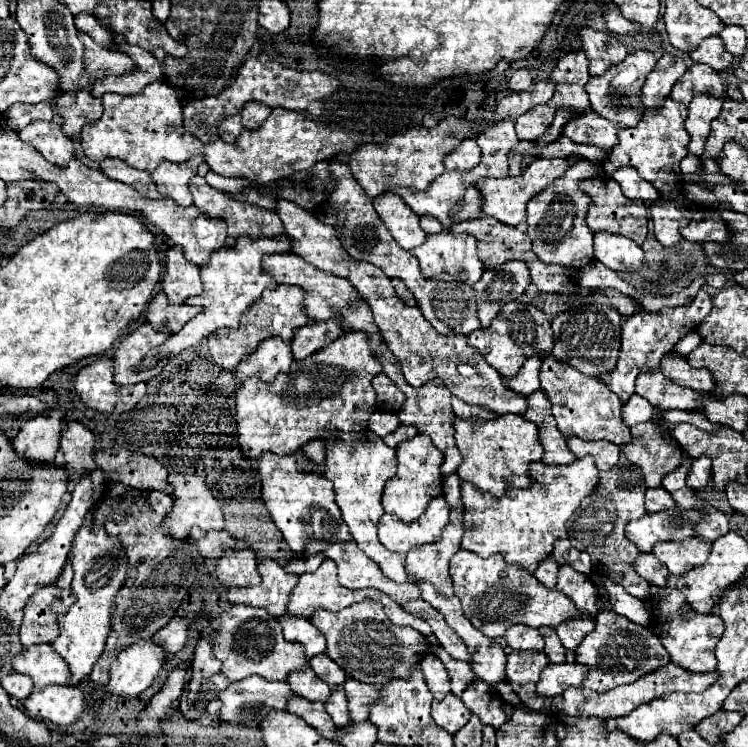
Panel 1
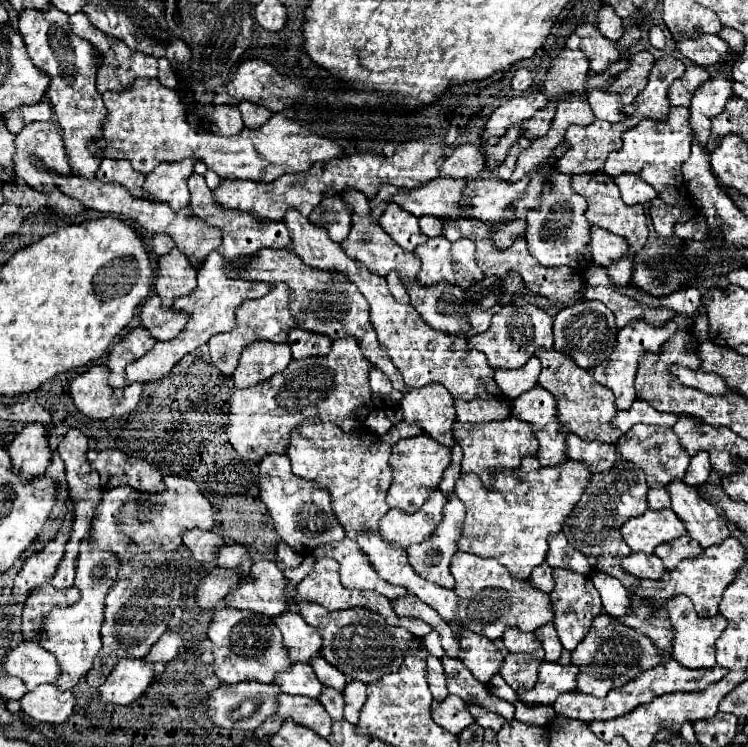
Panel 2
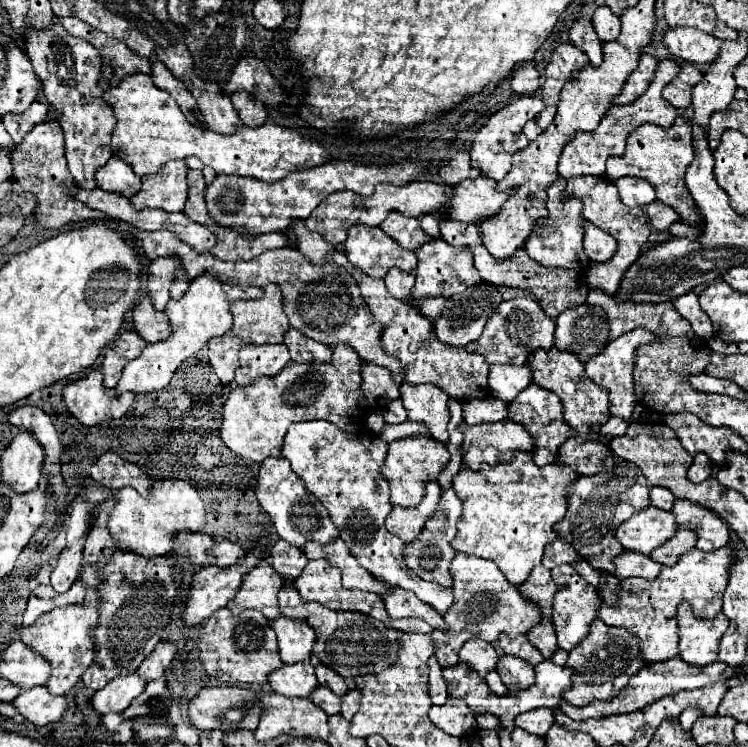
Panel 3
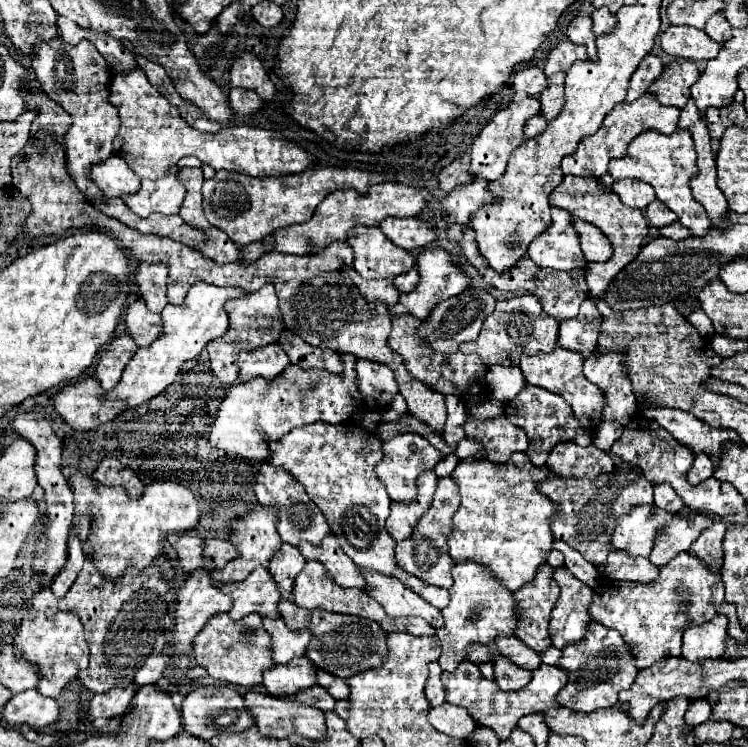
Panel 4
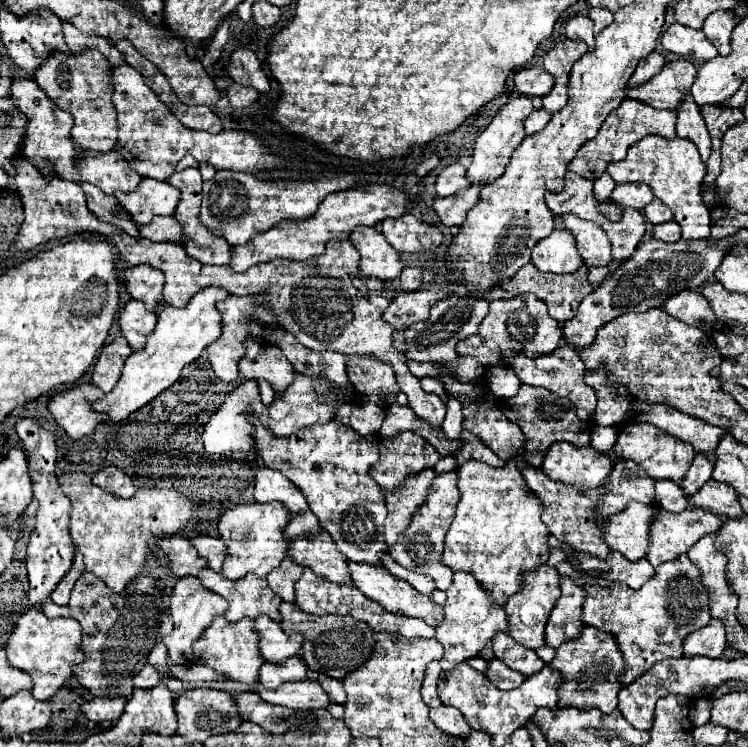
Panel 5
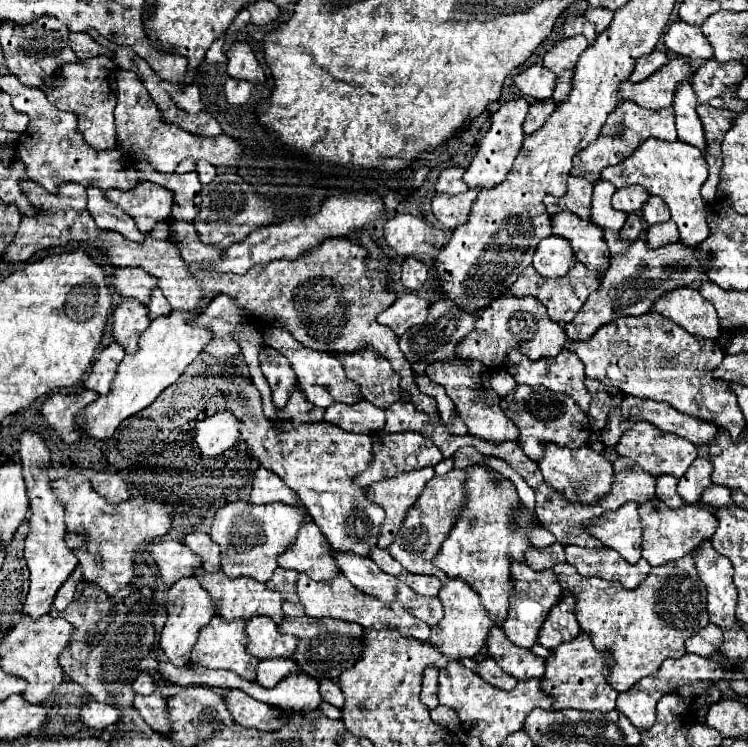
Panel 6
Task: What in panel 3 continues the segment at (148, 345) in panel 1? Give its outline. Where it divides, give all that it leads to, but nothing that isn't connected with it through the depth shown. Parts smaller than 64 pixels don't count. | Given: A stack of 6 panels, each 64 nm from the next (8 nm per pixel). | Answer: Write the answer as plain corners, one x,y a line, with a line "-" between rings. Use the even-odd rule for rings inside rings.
134,330
120,334
112,342
112,346
104,354
104,362
102,362
102,368
100,368
102,374
104,374
104,386
106,388
114,388
118,384
124,366
130,360
134,360
144,346
146,346
146,342

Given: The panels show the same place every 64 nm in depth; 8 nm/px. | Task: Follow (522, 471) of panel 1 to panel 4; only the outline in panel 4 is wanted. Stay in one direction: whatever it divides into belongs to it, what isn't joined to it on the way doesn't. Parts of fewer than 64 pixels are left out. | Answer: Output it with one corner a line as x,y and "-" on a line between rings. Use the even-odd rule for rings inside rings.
504,416
492,420
468,418
464,430
470,440
484,444
490,462
506,462
514,452
526,452
528,448
526,432
510,424

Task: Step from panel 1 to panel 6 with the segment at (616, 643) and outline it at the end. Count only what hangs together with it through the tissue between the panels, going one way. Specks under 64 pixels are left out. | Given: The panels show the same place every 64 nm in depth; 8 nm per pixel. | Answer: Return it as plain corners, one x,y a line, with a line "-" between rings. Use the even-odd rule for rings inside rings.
588,634
578,636
576,640
568,644
560,644
558,648
550,650
546,658
546,674
540,682
540,690
548,696
554,696
554,708
556,710
584,710
584,712
612,712
616,708
616,696
618,692
606,682
608,676
608,664
604,654
600,654

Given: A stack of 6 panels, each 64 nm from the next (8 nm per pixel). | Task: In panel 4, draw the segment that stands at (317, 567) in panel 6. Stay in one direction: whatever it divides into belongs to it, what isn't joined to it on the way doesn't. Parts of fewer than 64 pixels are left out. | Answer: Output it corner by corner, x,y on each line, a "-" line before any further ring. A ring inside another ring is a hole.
330,534
328,538
324,538
318,546
312,546
308,542
298,546
300,554
304,556
304,560
318,560
324,564
324,568
328,568
328,574
332,576
332,580
336,580
336,584
344,586
344,588
364,588
364,578
358,572
358,566
340,550
336,538

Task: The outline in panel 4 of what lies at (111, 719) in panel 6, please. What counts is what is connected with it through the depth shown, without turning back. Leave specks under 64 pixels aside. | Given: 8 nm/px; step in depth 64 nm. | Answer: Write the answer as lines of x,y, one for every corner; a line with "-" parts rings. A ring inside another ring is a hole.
132,682
126,688
112,688
106,694
96,694
88,704
90,716
94,716
94,718
118,718
118,716
124,716
128,706
130,706
130,700
136,694
136,688
138,686

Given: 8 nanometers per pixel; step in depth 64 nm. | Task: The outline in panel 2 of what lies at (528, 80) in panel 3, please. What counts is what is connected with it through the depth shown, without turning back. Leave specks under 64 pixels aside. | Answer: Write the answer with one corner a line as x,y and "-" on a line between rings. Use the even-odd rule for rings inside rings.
518,68
510,84
512,84
512,88
518,90
518,92
528,92
528,90
532,90
532,86
534,86
534,78
532,78
530,70

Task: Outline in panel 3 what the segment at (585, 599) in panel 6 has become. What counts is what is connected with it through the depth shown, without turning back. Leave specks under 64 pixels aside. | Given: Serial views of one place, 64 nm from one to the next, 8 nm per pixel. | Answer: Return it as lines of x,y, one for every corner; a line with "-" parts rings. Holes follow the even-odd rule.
724,546
716,552
684,552
674,566
664,566
660,576
652,582
644,578
626,578
620,582
620,600
616,606
600,602
598,618
608,626
624,628
640,640
640,652
646,664
664,662
678,656
678,624
676,608
682,600
690,602
696,618
714,618
722,610
722,594
728,584
728,568
732,564
730,548

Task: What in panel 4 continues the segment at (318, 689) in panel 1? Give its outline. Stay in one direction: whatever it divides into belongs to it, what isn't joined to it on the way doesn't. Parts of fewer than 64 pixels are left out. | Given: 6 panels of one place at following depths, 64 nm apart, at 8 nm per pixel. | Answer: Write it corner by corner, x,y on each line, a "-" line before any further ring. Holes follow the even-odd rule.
300,656
300,660
292,660
292,664
276,664
268,668
268,672
264,672
262,684
274,696
294,694
316,684
316,668
306,656

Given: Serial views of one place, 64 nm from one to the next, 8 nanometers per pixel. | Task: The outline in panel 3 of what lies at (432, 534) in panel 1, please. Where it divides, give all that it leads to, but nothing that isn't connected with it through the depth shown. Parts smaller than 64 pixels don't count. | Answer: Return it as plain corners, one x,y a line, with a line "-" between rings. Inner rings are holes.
436,480
428,484
424,492
424,500
416,508
400,508
394,506
392,512
386,518
386,530
396,534
402,542
412,542
418,534
424,522
434,514
440,500
440,486

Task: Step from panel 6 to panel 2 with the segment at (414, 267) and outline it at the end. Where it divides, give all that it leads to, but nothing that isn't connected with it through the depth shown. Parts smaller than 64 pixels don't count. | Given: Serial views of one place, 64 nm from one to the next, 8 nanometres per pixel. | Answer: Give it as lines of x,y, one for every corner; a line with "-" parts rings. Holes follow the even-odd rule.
390,272
390,274
386,276
386,282
388,282
388,288
390,288
390,292
392,292
392,296
394,296
396,300
400,300
400,302
410,302
410,296
408,296
408,292
406,292
406,288
404,288
398,272

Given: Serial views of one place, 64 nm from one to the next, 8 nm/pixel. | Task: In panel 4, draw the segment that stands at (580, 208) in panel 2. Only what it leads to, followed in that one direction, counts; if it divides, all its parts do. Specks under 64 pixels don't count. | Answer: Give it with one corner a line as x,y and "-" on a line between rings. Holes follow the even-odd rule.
552,208
550,228
530,244
528,256
540,268
552,268
562,272
586,268
578,234
572,228
572,214
562,208

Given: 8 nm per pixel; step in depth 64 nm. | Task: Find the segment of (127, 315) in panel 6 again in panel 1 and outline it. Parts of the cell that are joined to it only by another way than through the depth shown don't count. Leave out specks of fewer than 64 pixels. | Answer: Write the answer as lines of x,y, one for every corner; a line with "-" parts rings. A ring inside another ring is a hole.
156,294
148,308
146,308
146,322
152,324
152,328
160,330
162,326
168,326
172,334
180,332
186,322
190,322
198,314
198,308
180,304
180,306
170,306
166,300
166,294

